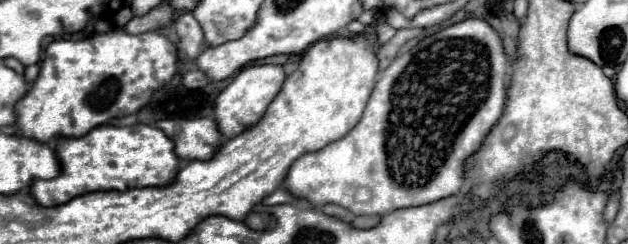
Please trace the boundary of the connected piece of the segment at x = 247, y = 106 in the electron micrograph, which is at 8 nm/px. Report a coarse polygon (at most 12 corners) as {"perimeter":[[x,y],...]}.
{"perimeter":[[249,65],[215,97],[221,139],[255,125],[281,91],[279,65]]}

